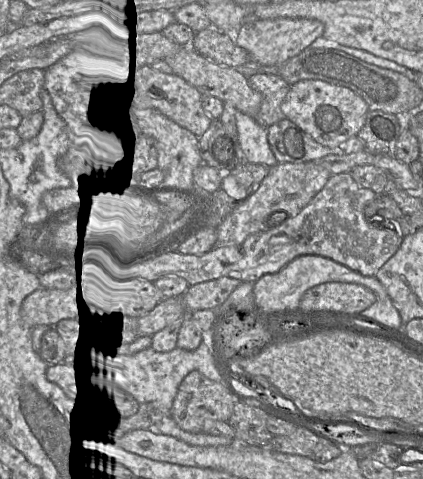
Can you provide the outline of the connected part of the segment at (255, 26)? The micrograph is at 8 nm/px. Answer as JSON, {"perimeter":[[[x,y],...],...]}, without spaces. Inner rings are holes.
{"perimeter":[[[258,19],[241,25],[236,35],[233,35],[231,31],[224,32],[227,32],[238,46],[249,53],[251,61],[266,66],[272,66],[281,65],[308,48],[314,40],[322,37],[324,25],[316,19]]]}

